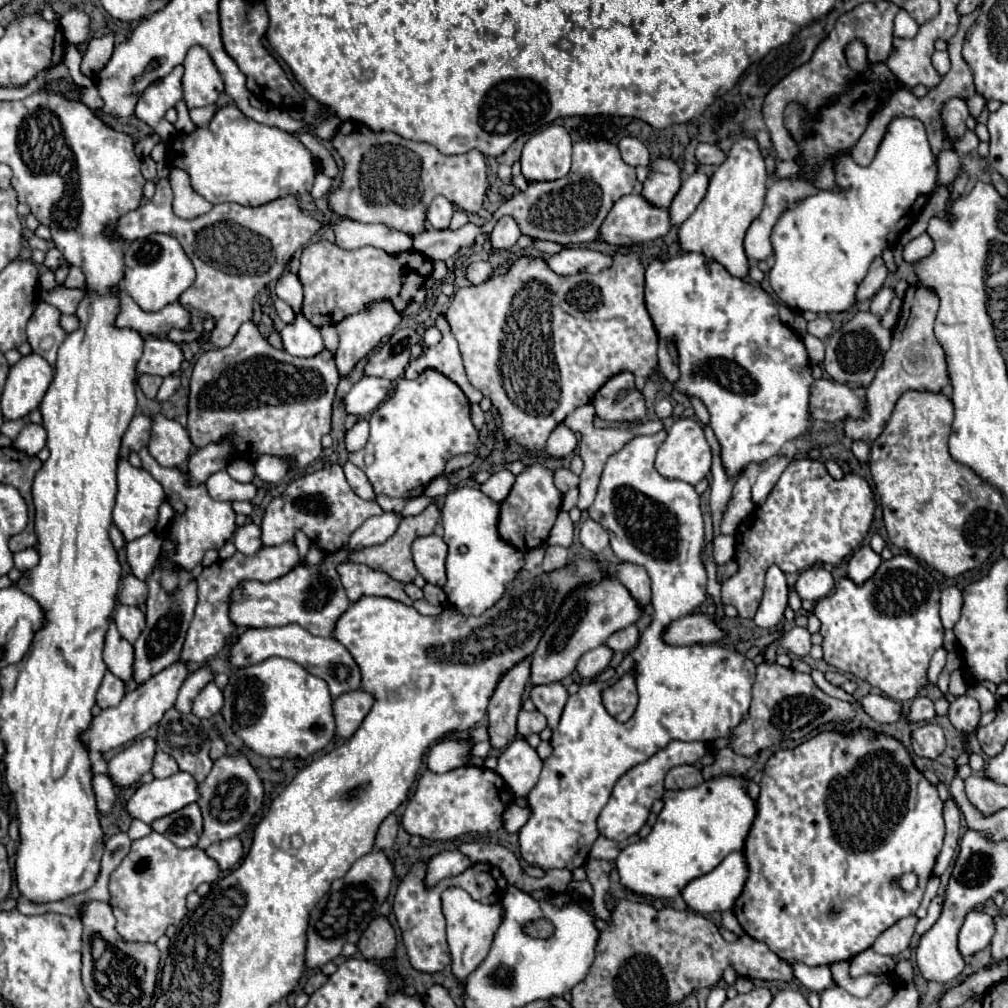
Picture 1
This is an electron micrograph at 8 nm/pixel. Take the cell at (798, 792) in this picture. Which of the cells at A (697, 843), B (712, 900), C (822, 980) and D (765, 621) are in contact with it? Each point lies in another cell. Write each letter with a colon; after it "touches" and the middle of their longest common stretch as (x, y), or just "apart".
A: touches (751, 824)
B: touches (744, 881)
C: touches (809, 965)
D: apart

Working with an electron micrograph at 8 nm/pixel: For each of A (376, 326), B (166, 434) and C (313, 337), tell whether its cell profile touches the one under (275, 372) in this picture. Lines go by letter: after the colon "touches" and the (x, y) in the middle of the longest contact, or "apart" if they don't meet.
A: touches (336, 368)
B: touches (190, 438)
C: touches (303, 356)

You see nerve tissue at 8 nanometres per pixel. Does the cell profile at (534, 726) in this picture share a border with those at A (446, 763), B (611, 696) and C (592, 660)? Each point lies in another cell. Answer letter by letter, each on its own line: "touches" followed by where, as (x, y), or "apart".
A: apart
B: apart
C: apart

